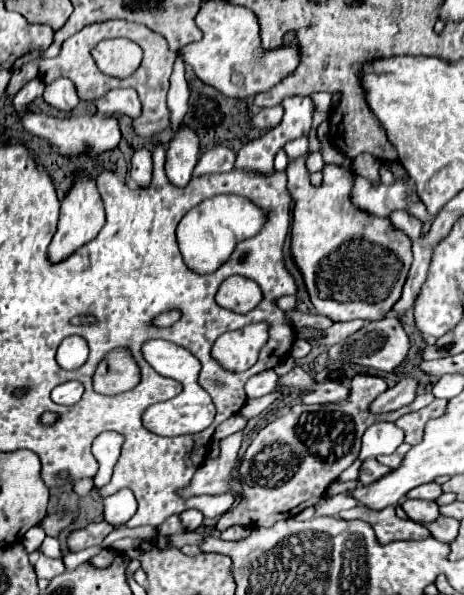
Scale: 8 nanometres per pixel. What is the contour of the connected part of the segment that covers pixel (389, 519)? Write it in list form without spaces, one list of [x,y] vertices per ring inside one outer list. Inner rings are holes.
[[[355,506],[351,510],[343,510],[339,514],[339,518],[343,520],[363,520],[367,524],[371,524],[371,528],[377,534],[377,540],[381,544],[393,542],[393,540],[411,540],[411,538],[419,538],[421,528],[411,522],[411,520],[401,520],[395,514],[395,506],[387,506],[385,510],[369,510],[363,506]]]

